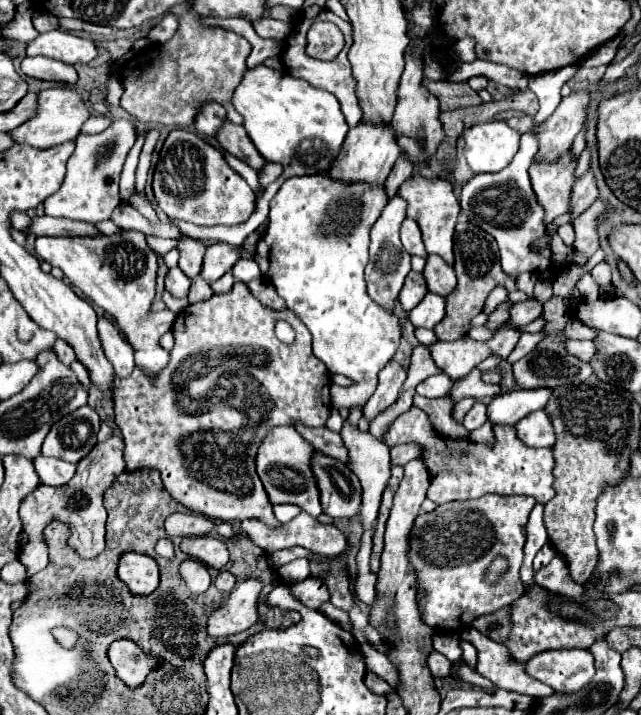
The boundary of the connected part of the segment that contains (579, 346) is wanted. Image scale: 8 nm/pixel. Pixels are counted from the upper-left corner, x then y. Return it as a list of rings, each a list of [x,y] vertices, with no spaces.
[[[566,341],[564,343],[564,351],[568,355],[578,357],[580,361],[588,361],[594,355],[594,343],[592,341]]]

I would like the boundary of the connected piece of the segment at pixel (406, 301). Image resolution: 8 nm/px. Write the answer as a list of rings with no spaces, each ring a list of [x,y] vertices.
[[[410,271],[406,281],[404,281],[404,287],[402,287],[400,295],[398,295],[398,301],[402,303],[404,311],[410,311],[424,299],[426,293],[428,293],[428,289],[424,285],[424,277],[420,273]]]

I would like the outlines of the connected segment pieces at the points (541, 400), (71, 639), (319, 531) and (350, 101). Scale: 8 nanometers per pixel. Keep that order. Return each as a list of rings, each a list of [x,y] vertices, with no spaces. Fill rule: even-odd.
[[[516,389],[504,391],[486,405],[486,415],[492,425],[516,425],[532,411],[544,409],[550,389]]]
[[[58,627],[52,629],[56,640],[65,648],[72,648],[78,640],[78,634],[69,627]]]
[[[304,511],[298,517],[294,517],[290,523],[282,525],[280,529],[268,529],[266,525],[260,525],[260,521],[242,521],[240,535],[248,537],[254,545],[264,549],[266,553],[272,553],[272,551],[278,551],[284,547],[300,545],[300,547],[310,549],[310,551],[320,553],[320,555],[336,555],[336,553],[342,553],[346,547],[346,539],[344,539],[342,531],[338,531],[334,525],[322,525],[320,521],[308,517],[308,513],[304,513]]]
[[[326,9],[322,15],[318,15],[318,19],[332,21],[332,23],[338,25],[340,31],[344,33],[346,45],[344,45],[344,49],[340,51],[340,55],[338,55],[336,59],[332,59],[332,61],[320,61],[320,59],[310,57],[310,55],[306,53],[306,33],[308,33],[312,21],[298,19],[296,25],[294,25],[294,33],[286,39],[286,47],[284,47],[284,53],[282,53],[282,63],[284,63],[286,71],[288,71],[292,77],[300,77],[300,79],[308,81],[312,87],[328,89],[328,91],[340,101],[342,113],[344,114],[344,117],[346,117],[346,123],[348,123],[350,127],[356,127],[356,125],[362,121],[362,109],[358,101],[356,101],[356,95],[354,95],[354,87],[356,87],[356,83],[354,83],[354,79],[352,79],[352,71],[350,71],[350,65],[348,65],[348,59],[346,59],[346,53],[348,53],[350,43],[352,43],[352,41],[350,41],[350,31],[352,31],[352,27],[350,27],[348,21],[340,19],[338,15],[334,15],[334,13],[328,11],[328,9]]]

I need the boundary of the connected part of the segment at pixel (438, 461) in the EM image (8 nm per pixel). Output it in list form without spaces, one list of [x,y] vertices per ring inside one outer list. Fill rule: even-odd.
[[[412,407],[410,411],[402,413],[394,425],[390,425],[390,431],[386,433],[386,445],[394,447],[400,443],[422,443],[424,453],[422,461],[430,471],[430,489],[428,499],[436,505],[448,503],[448,501],[464,501],[464,499],[478,499],[486,493],[500,493],[500,495],[530,495],[538,503],[548,503],[554,497],[552,489],[552,467],[554,457],[550,449],[532,449],[518,441],[514,427],[500,427],[494,429],[496,443],[492,447],[472,443],[468,439],[448,439],[438,435],[426,413],[418,407]]]

